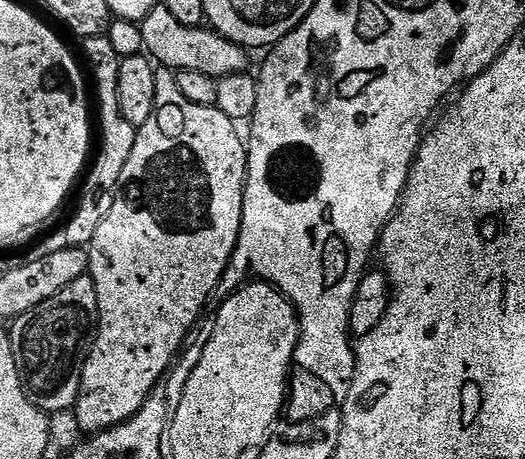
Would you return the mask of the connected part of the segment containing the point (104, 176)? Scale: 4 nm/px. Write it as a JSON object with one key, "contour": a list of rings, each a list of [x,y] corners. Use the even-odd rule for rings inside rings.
{"contour":[[[108,35],[84,37],[83,44],[85,44],[85,56],[89,59],[90,66],[93,67],[93,80],[97,83],[95,104],[96,107],[97,104],[101,107],[101,153],[98,154],[97,161],[95,161],[95,156],[91,167],[84,173],[83,183],[80,185],[80,188],[82,187],[81,205],[78,206],[73,221],[65,228],[64,243],[71,248],[85,248],[95,238],[95,230],[101,221],[103,209],[108,205],[113,193],[117,190],[119,174],[123,174],[123,166],[127,166],[127,158],[131,158],[131,149],[134,148],[135,138],[137,137],[137,129],[131,126],[131,122],[127,122],[127,118],[123,118],[123,114],[119,110],[119,66],[122,57],[115,52]]]}

